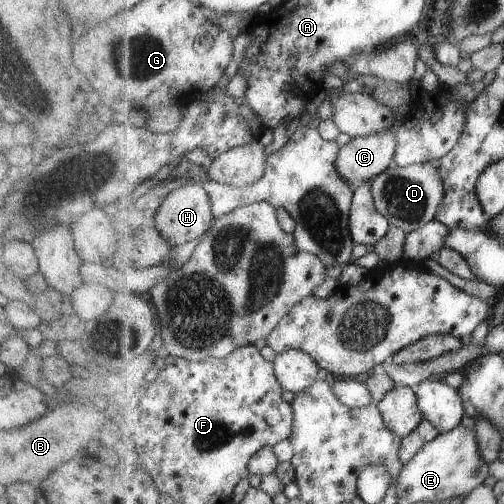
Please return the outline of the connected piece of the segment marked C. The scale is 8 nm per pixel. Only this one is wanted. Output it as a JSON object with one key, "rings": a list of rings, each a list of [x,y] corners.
{"rings":[[[397,126],[371,137],[352,137],[339,151],[339,174],[356,191],[389,168],[397,148]]]}

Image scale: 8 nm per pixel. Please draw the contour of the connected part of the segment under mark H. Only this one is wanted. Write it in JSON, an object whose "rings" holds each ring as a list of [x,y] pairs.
{"rings":[[[197,182],[171,192],[161,204],[153,223],[162,232],[163,238],[166,238],[174,248],[203,237],[212,228],[213,220],[215,220],[213,200],[204,189],[202,182]]]}

